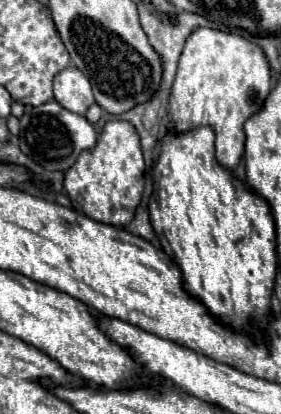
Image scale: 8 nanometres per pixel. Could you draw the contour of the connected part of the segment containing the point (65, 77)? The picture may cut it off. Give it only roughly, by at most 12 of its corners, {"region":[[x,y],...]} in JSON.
{"region":[[76,66],[54,76],[54,98],[76,114],[94,104]]}

